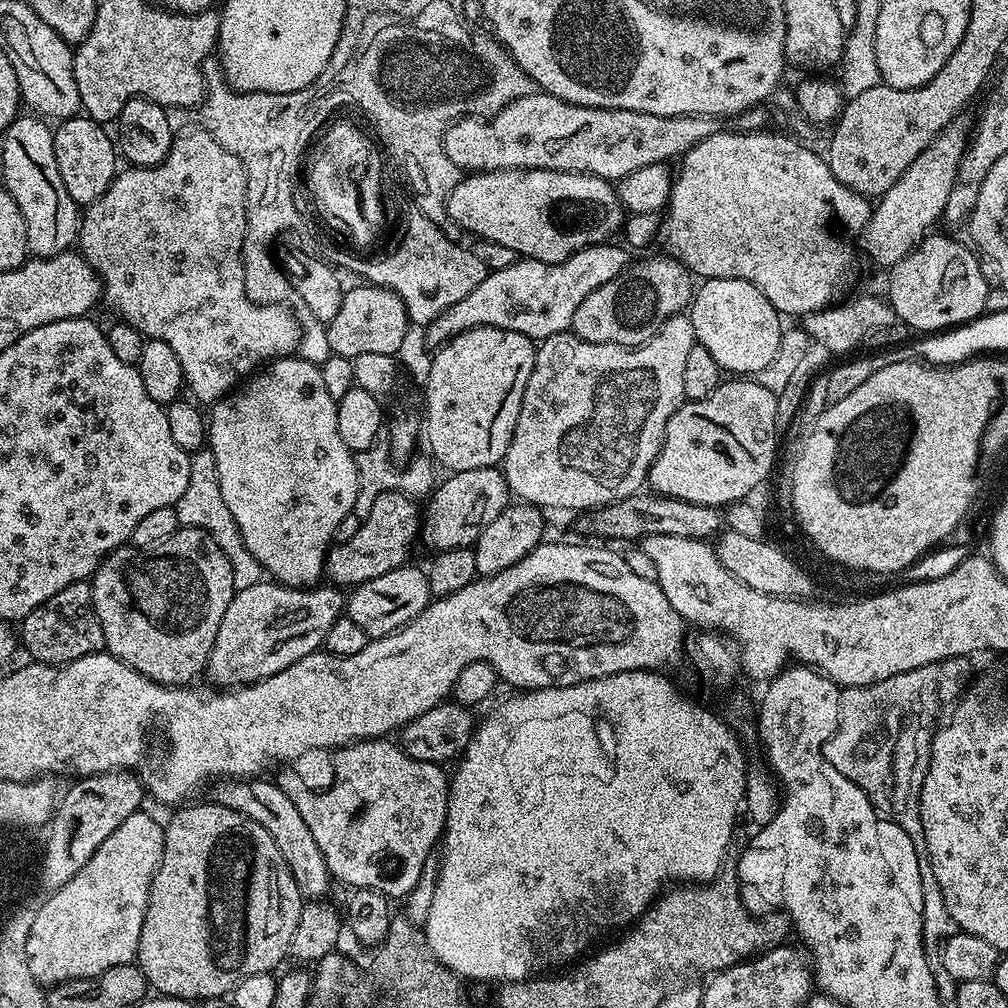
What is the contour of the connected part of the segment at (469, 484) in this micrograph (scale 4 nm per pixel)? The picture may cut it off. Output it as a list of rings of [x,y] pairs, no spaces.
[[[499,467],[462,470],[451,473],[435,485],[426,504],[426,517],[422,522],[422,532],[433,544],[436,552],[445,552],[451,548],[467,548],[475,545],[480,529],[486,527],[510,503],[508,480]]]

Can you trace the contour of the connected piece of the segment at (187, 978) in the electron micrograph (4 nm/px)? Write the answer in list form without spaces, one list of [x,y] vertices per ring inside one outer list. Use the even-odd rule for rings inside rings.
[[[215,802],[207,803],[192,804],[189,808],[181,807],[176,810],[181,810],[181,812],[174,813],[169,818],[168,824],[166,820],[163,825],[164,849],[160,865],[156,867],[152,884],[148,888],[148,905],[146,906],[146,914],[142,918],[142,934],[138,938],[138,950],[135,958],[135,963],[143,970],[149,985],[159,995],[177,996],[193,1002],[227,997],[236,985],[241,984],[246,977],[263,972],[271,973],[272,968],[278,967],[283,962],[284,955],[286,957],[289,955],[302,907],[300,888],[292,877],[288,863],[282,858],[282,850],[278,850],[274,838],[270,838],[268,831],[262,826],[258,826],[258,822],[254,822],[249,816],[243,816],[240,812],[230,810]]]

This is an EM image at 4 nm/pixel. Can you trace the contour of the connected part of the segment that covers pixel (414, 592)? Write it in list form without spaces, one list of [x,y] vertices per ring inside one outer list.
[[[413,566],[395,568],[390,574],[382,574],[382,578],[370,578],[366,582],[355,585],[351,589],[352,597],[346,600],[346,614],[362,630],[366,630],[369,638],[389,636],[391,632],[399,632],[408,624],[423,608],[430,603],[428,590],[428,577]]]

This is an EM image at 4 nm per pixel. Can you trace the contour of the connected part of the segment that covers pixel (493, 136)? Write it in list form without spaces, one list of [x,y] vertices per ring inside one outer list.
[[[547,94],[518,98],[495,113],[492,124],[476,119],[480,118],[465,118],[444,132],[446,154],[461,169],[495,172],[497,168],[541,168],[586,172],[609,182],[619,182],[642,166],[672,162],[675,156],[682,158],[718,130],[711,116],[659,116],[617,108],[587,108]]]

